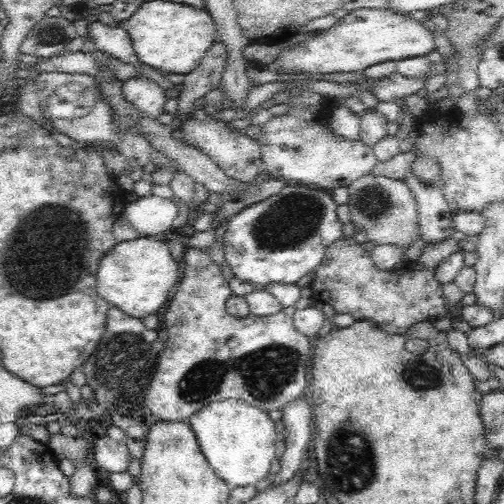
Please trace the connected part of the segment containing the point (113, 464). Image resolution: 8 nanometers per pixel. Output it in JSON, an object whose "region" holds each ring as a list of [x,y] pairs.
{"region":[[[109,435],[93,439],[90,450],[91,464],[101,473],[127,472],[129,457],[128,447],[123,441],[115,441]]]}

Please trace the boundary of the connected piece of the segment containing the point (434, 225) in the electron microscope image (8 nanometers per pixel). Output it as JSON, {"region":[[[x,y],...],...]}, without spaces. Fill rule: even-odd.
{"region":[[[414,172],[403,181],[415,193],[419,235],[422,235],[426,244],[450,239],[450,236],[456,232],[452,227],[454,211],[451,210],[439,186],[422,184]]]}

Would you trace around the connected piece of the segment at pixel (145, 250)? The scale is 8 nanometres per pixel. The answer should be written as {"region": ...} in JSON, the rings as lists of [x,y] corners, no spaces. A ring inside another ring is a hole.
{"region":[[[139,237],[116,244],[101,258],[96,290],[100,298],[128,316],[144,319],[148,314],[159,314],[164,309],[173,288],[180,283],[181,273],[181,264],[172,257],[167,242]]]}

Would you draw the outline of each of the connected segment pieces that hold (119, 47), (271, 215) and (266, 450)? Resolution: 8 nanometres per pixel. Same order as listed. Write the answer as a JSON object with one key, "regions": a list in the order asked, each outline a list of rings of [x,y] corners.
{"regions":[[[[95,21],[87,28],[88,34],[93,36],[96,50],[107,52],[112,57],[134,66],[140,63],[135,55],[132,39],[124,27],[112,27],[101,21]]],[[[286,186],[278,194],[256,202],[236,214],[228,221],[228,230],[224,236],[225,259],[235,275],[234,278],[256,287],[256,290],[265,290],[264,286],[296,284],[303,276],[312,274],[322,263],[328,248],[343,237],[336,204],[331,192],[327,190],[314,190],[308,186]]],[[[216,400],[201,408],[188,420],[188,426],[200,443],[200,450],[219,480],[233,489],[256,485],[267,478],[276,450],[275,422],[268,411],[243,400]]]]}

